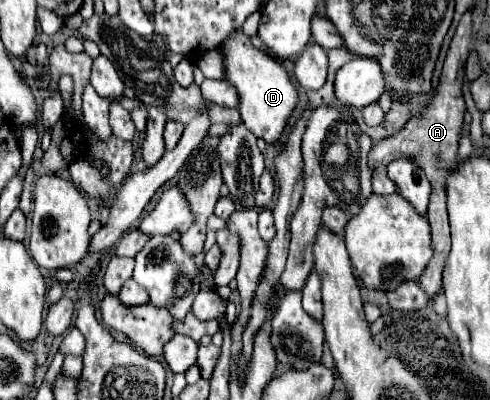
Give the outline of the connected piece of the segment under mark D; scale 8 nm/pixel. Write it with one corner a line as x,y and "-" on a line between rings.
241,30
225,38
221,46
225,58
225,80
231,82
239,92
239,110
243,124
267,144
279,142
283,128
297,106
297,88
289,80
289,74
285,72
283,64
255,50
251,40

